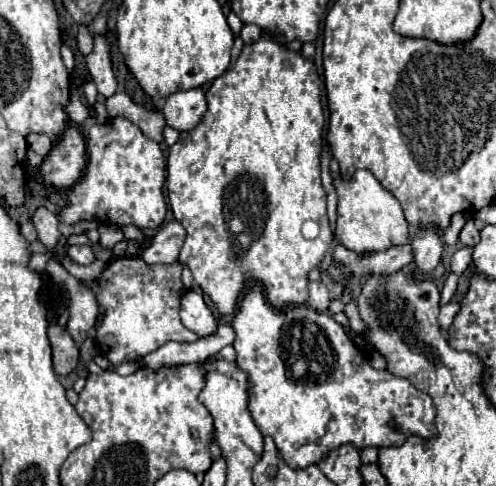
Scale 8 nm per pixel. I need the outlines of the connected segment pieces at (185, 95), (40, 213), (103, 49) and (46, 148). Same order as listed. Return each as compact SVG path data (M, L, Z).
M200 88L194 90L178 90L166 98L162 114L166 124L178 132L196 128L208 110L206 96Z
M36 208L32 214L32 222L36 226L40 242L52 252L58 244L60 232L58 232L58 216L46 208Z
M94 36L94 50L92 50L92 54L86 56L86 64L88 64L90 76L94 78L94 82L98 86L98 94L112 96L116 92L118 82L112 72L108 44L106 44L104 36Z
M30 134L26 140L28 140L28 146L40 156L46 156L50 152L50 148L52 148L52 140L48 136L44 136L44 134Z

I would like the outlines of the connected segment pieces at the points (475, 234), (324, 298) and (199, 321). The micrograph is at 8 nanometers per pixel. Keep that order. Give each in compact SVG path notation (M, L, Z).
M468 220L460 232L460 242L464 246L476 246L476 242L480 242L480 232L474 226L474 220Z
M310 282L308 284L308 302L318 312L326 312L328 310L328 304L330 304L328 288L322 282Z
M188 290L184 294L182 304L180 304L180 318L182 318L182 324L188 330L192 330L194 334L198 334L200 338L214 334L218 328L216 318L210 312L210 308L206 306L202 294L198 294L194 290Z

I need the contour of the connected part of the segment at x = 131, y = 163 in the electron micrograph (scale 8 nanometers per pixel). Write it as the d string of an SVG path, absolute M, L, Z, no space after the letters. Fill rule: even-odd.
M117 117L105 123L97 123L88 130L86 156L88 156L88 164L82 178L66 192L68 206L60 210L60 222L76 224L80 220L100 220L102 224L136 226L136 228L150 228L150 230L162 226L166 218L166 196L164 196L166 162L160 144L156 140L144 136L142 131L128 119Z

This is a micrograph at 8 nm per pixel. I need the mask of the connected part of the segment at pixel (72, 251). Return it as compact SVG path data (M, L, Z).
M72 244L72 246L66 248L66 254L76 264L92 264L94 262L94 254L92 254L90 246L76 246L76 244Z

